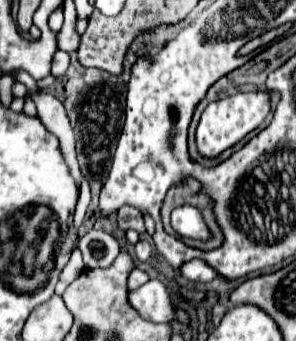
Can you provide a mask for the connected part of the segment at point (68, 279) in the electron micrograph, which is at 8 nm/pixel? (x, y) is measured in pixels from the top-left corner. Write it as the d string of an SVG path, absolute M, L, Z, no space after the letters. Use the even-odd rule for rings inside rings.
M74 249L72 257L70 257L70 263L64 267L64 271L62 271L62 275L60 275L60 281L58 281L58 285L56 285L56 293L62 295L62 293L66 291L66 287L68 287L82 271L84 271L82 255L80 255L78 249Z

